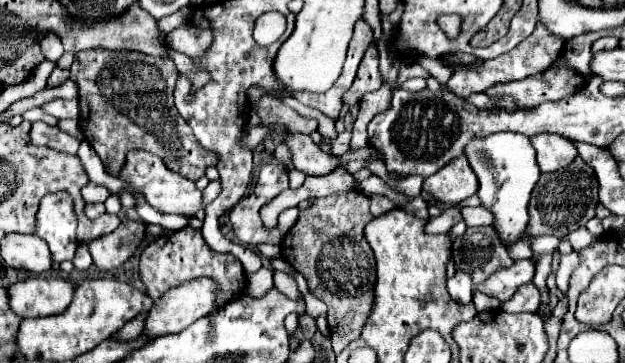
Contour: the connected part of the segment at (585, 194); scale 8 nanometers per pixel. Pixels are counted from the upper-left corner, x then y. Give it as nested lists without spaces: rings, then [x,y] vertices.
[[[576,157],[566,169],[540,175],[528,207],[530,209],[528,235],[564,237],[584,227],[596,215],[596,205],[598,205],[598,181],[594,169],[582,157]]]

